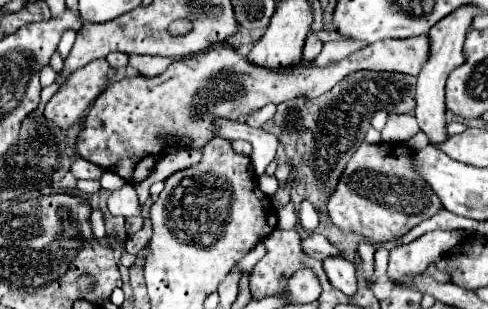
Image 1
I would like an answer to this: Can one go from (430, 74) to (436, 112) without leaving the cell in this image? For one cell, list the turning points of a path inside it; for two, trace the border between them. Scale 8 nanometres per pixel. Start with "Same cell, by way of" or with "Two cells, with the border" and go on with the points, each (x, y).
Same cell, by way of (432, 93)

